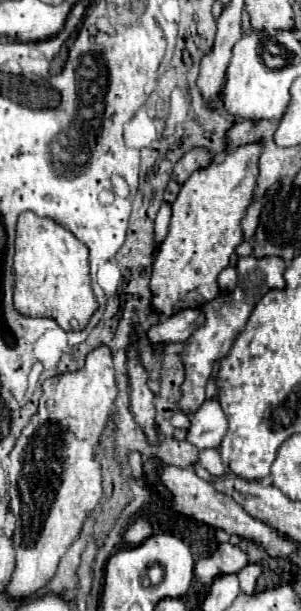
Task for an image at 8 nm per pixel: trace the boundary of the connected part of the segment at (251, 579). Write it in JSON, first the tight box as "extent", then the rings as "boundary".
{"extent":[239,562,263,594],"boundary":[[[247,562],[245,568],[239,570],[239,582],[241,582],[241,592],[247,592],[251,594],[255,590],[255,584],[257,584],[257,578],[261,576],[263,572],[263,566],[259,562]]]}

